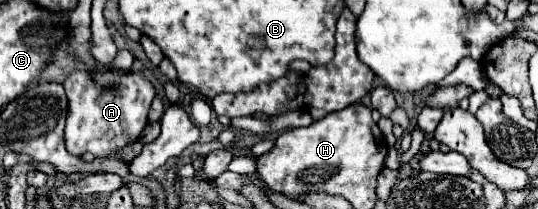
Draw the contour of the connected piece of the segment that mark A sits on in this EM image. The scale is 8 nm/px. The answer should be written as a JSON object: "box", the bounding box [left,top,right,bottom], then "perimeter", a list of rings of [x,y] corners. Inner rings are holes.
{"box":[66,70,154,158],"perimeter":[[[74,70],[66,82],[68,120],[66,148],[70,154],[82,156],[92,152],[102,158],[116,158],[118,150],[136,142],[148,124],[148,110],[154,100],[154,86],[142,72],[98,72]]]}

